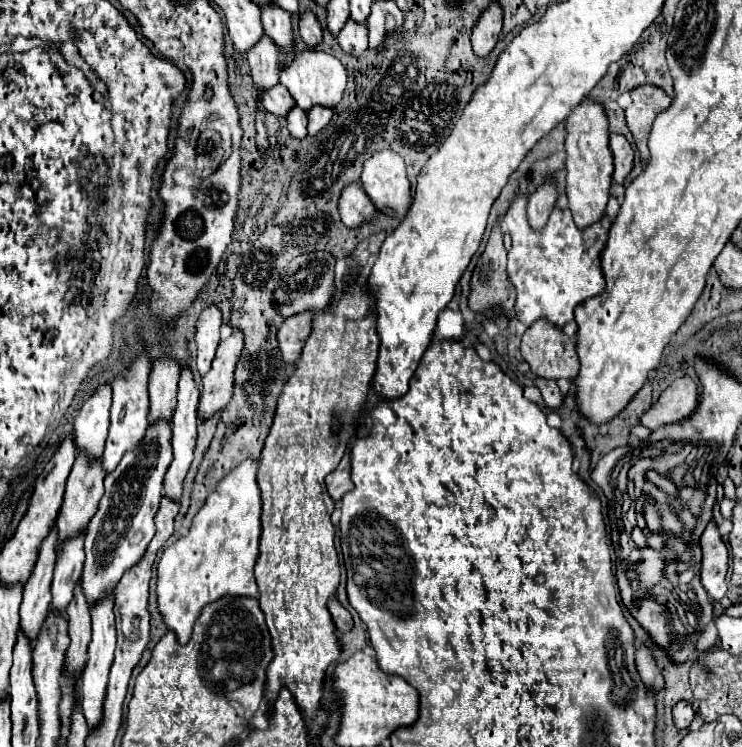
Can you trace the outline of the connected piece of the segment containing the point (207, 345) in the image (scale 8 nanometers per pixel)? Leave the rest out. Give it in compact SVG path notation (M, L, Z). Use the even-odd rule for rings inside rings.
M209 305L201 311L197 319L197 331L195 331L195 341L197 341L197 369L199 375L205 375L211 367L211 361L215 357L215 349L219 345L219 327L223 325L221 311L215 305Z

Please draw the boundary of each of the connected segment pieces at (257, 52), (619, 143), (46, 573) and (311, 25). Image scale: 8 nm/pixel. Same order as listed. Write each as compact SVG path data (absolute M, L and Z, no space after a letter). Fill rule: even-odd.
M263 35L259 45L253 45L247 51L247 61L251 67L255 89L265 91L279 81L279 65L277 65L277 49L271 43L271 37Z
M611 133L611 151L615 157L615 173L613 173L613 181L615 183L623 183L623 179L629 175L629 171L633 169L633 149L629 145L629 141L623 135Z
M55 523L51 527L51 533L43 539L39 547L39 557L35 561L35 567L31 571L31 577L25 583L23 589L23 603L21 603L21 625L23 631L35 641L37 633L45 621L45 615L51 605L51 577L55 567L55 545L57 545L57 533Z
M301 11L299 13L299 35L303 37L303 41L309 47L315 47L321 41L323 29L321 29L313 11Z

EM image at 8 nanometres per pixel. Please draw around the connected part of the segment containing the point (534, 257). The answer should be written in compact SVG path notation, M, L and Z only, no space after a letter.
M517 191L503 219L507 223L513 241L513 247L509 251L507 275L517 291L515 317L521 323L531 325L543 315L553 325L563 327L567 321L573 321L573 309L581 301L595 297L605 289L605 279L601 273L601 251L605 247L609 227L619 211L619 201L615 197L609 197L601 221L589 225L587 229L577 229L569 209L555 209L545 229L535 231L529 227L525 207L527 207L527 195Z

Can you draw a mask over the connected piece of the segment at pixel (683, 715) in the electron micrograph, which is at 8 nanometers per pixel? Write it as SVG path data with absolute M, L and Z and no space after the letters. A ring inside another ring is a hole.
M679 701L673 707L673 723L677 729L687 729L689 723L693 721L693 717L695 717L695 711L689 701Z

